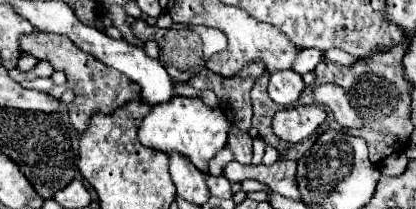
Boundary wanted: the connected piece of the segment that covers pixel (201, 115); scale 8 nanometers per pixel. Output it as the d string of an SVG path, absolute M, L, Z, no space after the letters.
M172 97L168 103L152 107L152 111L140 125L138 137L140 143L164 153L180 151L192 161L192 165L206 173L208 161L226 145L230 125L232 123L228 121L228 117L224 117L224 111L220 111L218 107L208 107L200 97Z

